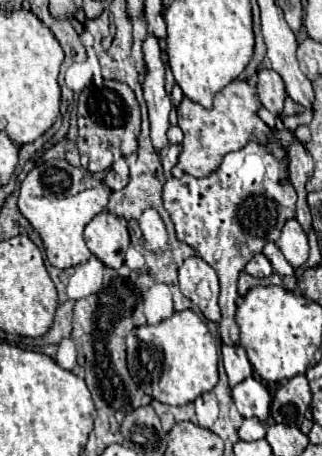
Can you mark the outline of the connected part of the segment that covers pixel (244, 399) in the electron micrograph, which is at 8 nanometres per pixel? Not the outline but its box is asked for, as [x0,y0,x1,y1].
[233,377,271,419]

